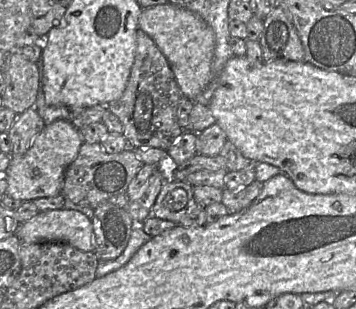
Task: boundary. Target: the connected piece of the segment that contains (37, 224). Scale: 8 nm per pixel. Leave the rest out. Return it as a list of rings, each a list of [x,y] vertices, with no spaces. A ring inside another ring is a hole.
[[[73,209],[40,212],[22,223],[16,235],[22,243],[64,242],[83,252],[95,252],[92,221]]]

